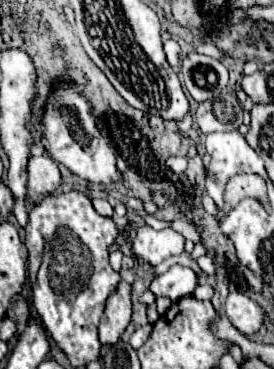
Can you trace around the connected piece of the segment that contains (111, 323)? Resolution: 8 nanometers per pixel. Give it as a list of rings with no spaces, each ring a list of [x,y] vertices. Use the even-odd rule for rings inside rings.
[[[122,280],[122,284],[118,284],[116,292],[110,296],[100,322],[102,346],[114,346],[120,342],[133,313],[131,291],[132,286]]]

